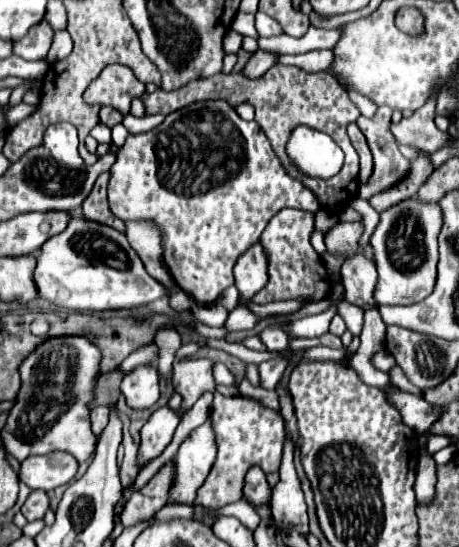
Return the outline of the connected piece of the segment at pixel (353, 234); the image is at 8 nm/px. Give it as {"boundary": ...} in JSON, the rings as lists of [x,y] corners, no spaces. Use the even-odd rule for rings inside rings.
{"boundary":[[[337,221],[331,231],[325,233],[325,245],[331,253],[343,253],[345,257],[351,257],[357,251],[357,241],[363,233],[363,225],[353,221]]]}

